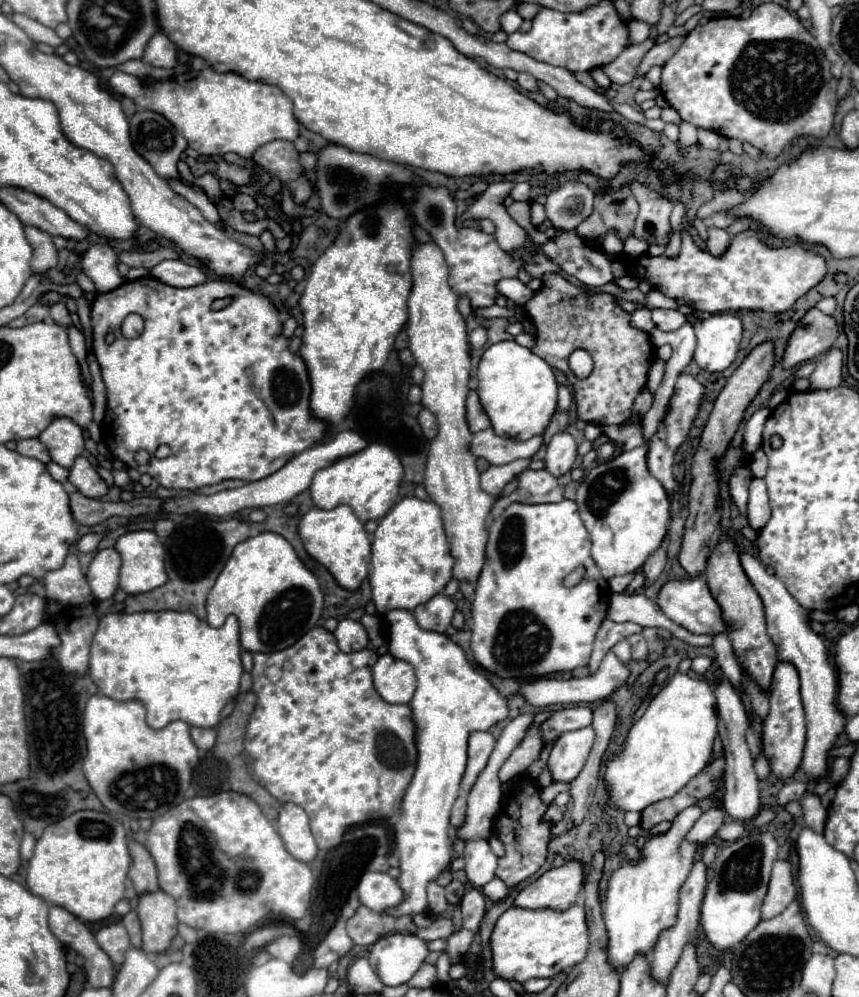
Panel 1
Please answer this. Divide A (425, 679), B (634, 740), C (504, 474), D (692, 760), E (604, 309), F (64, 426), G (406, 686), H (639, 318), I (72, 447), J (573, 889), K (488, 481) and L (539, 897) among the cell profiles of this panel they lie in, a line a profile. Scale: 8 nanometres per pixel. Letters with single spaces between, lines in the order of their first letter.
A
B D
C K
E
F I
G
H
J L

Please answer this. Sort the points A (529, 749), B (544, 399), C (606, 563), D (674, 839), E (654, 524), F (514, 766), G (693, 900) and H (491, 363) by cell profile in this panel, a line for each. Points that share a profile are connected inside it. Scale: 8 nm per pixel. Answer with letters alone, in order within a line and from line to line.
A F
B H
C E
D
G

